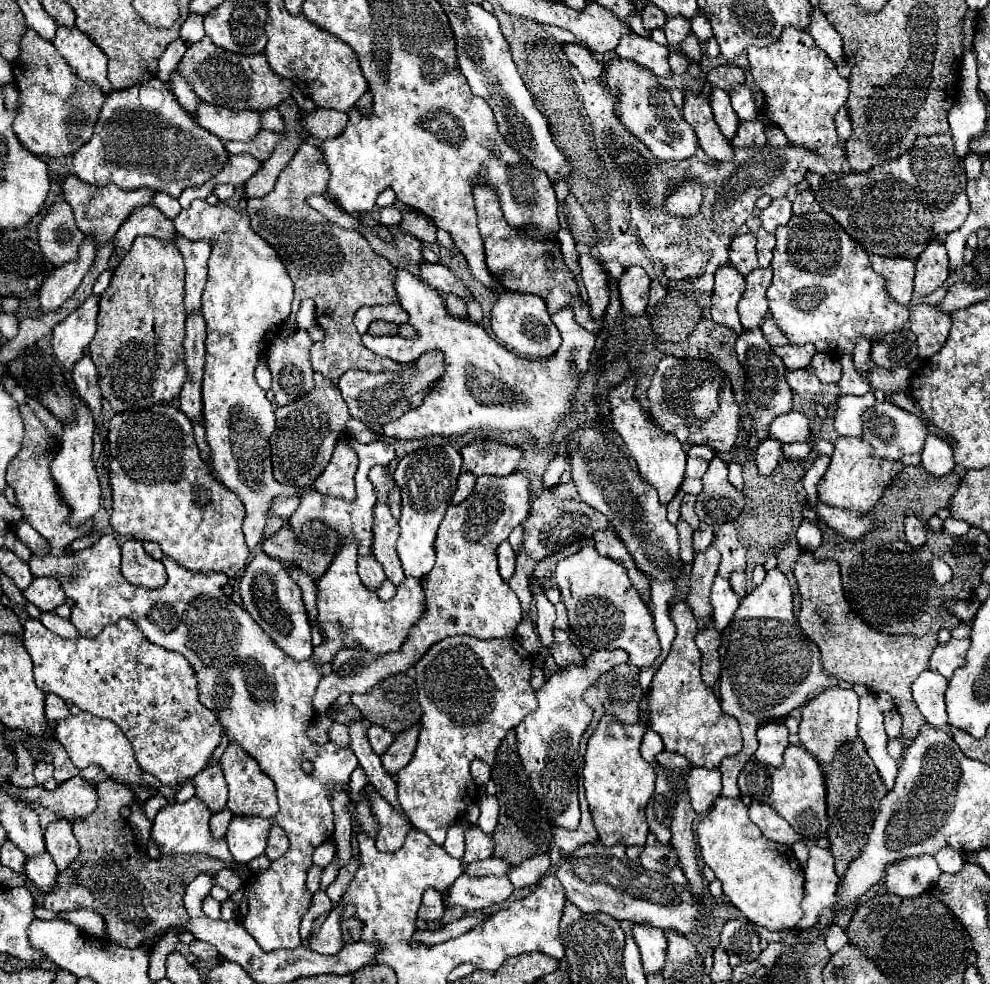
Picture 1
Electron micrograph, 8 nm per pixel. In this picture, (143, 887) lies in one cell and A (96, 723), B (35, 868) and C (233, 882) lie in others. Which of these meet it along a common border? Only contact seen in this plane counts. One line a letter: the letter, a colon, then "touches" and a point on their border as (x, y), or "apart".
A: touches (117, 781)
B: touches (43, 891)
C: touches (222, 869)

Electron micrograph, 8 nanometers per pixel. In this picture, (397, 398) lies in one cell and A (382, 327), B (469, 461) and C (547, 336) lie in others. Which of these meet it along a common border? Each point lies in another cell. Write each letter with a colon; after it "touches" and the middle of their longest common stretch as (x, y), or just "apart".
A: apart
B: apart
C: apart

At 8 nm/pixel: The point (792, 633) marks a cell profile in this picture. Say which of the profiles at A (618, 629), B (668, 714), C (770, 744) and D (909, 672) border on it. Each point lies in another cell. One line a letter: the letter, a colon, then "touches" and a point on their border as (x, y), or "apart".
A: apart
B: touches (738, 725)
C: touches (755, 738)
D: touches (819, 655)

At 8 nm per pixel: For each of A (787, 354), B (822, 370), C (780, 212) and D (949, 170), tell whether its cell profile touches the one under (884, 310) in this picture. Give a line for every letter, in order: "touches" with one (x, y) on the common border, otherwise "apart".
A: touches (804, 343)
B: touches (838, 361)
C: touches (783, 225)
D: touches (870, 257)

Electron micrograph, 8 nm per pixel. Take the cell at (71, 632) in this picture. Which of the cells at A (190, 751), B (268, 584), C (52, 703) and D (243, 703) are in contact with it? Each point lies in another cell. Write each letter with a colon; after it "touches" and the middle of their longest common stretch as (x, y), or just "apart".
A: touches (56, 633)
B: apart
C: apart
D: touches (75, 627)

